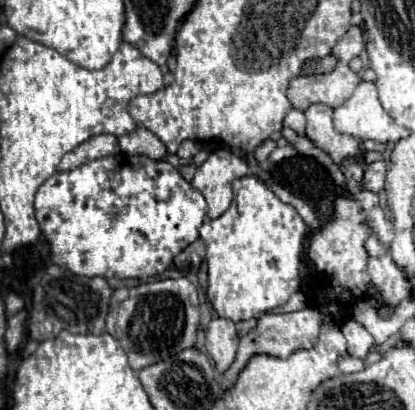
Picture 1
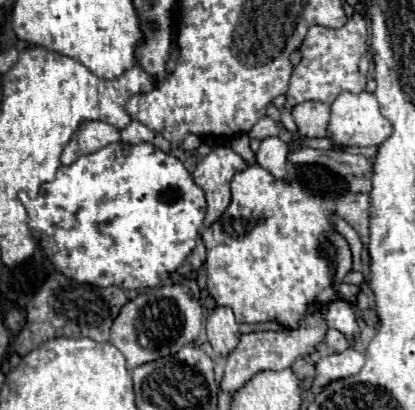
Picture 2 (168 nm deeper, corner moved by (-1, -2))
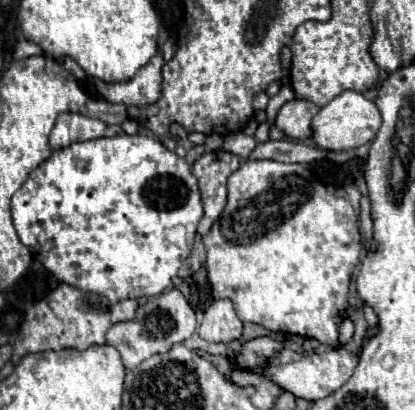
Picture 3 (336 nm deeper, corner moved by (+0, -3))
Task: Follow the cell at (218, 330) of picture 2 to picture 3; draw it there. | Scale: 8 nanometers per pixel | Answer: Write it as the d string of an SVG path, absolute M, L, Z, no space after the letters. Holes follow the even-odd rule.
M215 300L203 316L199 336L207 342L233 342L241 338L243 322L237 318L231 300Z

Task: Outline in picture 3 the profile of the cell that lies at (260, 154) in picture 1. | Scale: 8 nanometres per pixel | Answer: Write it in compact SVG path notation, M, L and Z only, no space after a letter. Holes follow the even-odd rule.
M233 132L233 134L227 134L225 140L223 140L223 150L239 156L241 160L247 160L247 156L251 154L251 150L255 148L255 138L253 136L247 136L243 132Z

